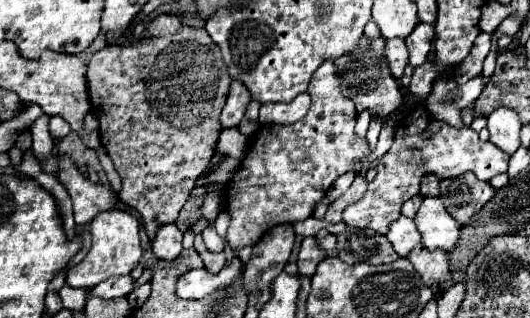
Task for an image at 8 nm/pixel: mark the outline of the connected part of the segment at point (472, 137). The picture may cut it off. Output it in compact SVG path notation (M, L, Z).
M419 107L413 111L413 115L397 129L393 147L389 153L383 155L379 167L377 167L377 177L373 179L371 185L367 185L367 191L363 197L349 205L343 213L343 223L351 227L361 227L361 229L373 229L379 235L387 235L389 225L401 217L401 207L407 199L415 197L419 193L421 177L427 173L435 173L441 179L447 177L459 177L467 171L473 171L481 181L489 181L499 173L507 171L509 163L509 153L501 151L493 143L483 143L479 141L479 135L470 127L453 129L445 125L435 137L423 139L423 131L429 125L429 113L425 107Z

